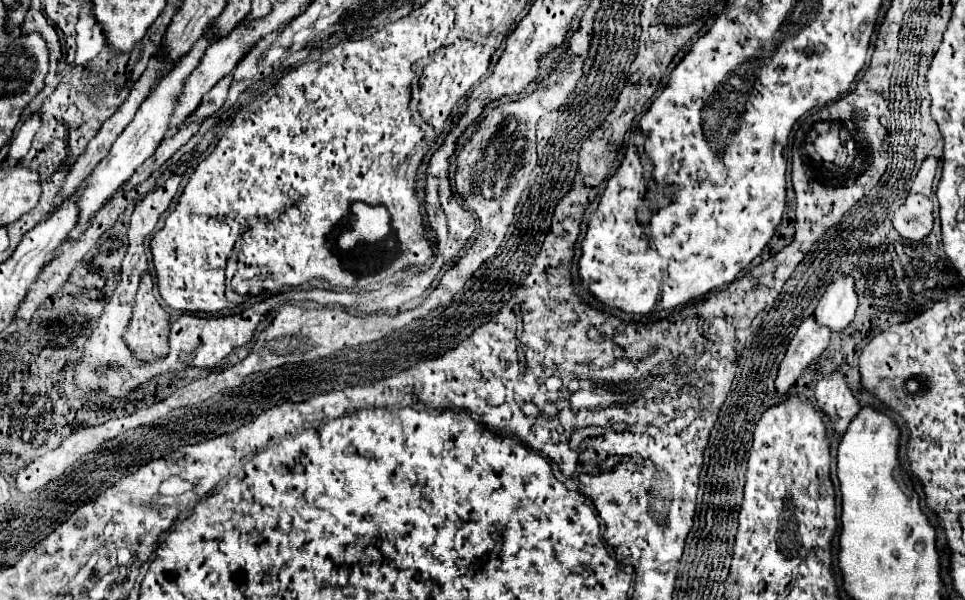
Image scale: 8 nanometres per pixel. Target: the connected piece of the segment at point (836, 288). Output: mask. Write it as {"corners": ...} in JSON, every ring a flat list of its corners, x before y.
{"corners":[[840,278,826,288,818,308,814,310,814,318,820,326,830,328,832,332,840,332,854,320,856,306,858,298,854,292,854,280]]}

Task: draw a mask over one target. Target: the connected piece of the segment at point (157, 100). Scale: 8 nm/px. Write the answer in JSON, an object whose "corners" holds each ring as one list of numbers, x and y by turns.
{"corners":[[212,26,202,34,200,40,196,40,196,44,190,48,190,52,186,56,182,56,182,60,178,60,166,76,162,76,156,84,156,88,152,88,152,92,148,94,148,98,144,100,144,104,138,108,134,120,124,128,124,132,116,138,112,150,108,152,108,156,94,168,94,172,88,176,86,180,86,188,80,196,80,226,84,228,90,218,114,196,114,192,134,174,134,170,154,154,154,150,158,148,158,144,162,142,162,138,166,136,166,132,170,130,170,120,172,114,178,106,178,100,184,92,184,84,188,80,188,76,198,68,198,64,202,62,202,56,206,54,206,48,212,44,212,40,216,38,216,32,212,32]]}

